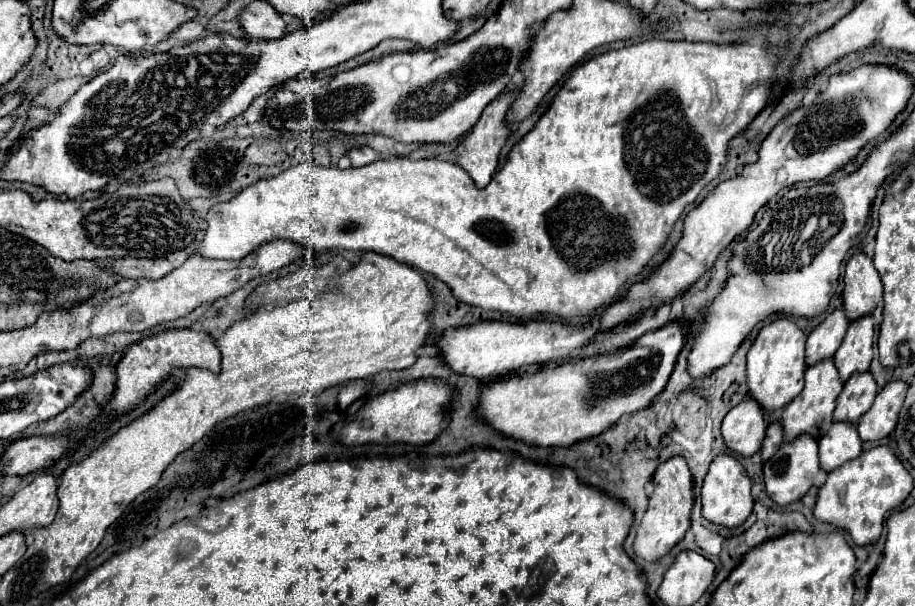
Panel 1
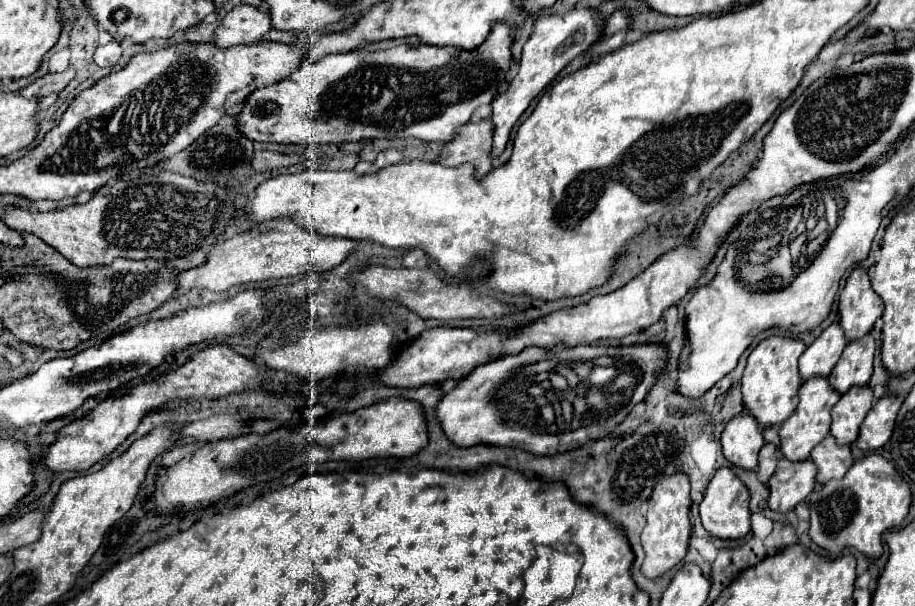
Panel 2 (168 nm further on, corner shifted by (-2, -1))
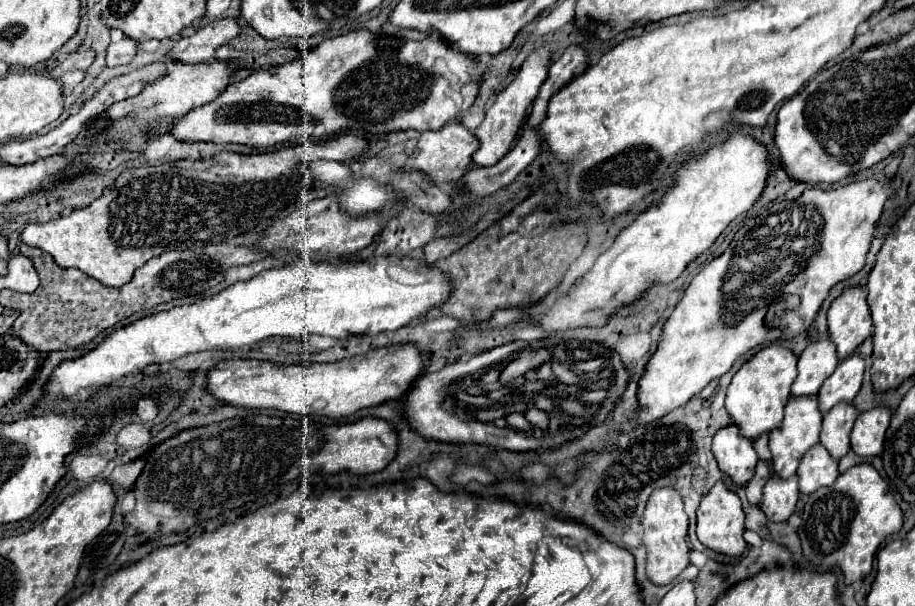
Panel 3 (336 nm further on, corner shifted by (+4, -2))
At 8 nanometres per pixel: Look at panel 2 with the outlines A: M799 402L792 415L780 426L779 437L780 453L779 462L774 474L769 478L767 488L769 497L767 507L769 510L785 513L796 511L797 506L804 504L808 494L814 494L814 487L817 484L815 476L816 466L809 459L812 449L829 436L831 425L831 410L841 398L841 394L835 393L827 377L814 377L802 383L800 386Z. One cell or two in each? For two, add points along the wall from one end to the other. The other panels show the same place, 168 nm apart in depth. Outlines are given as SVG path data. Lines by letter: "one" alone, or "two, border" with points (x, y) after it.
A: two, border (780, 457), (783, 456), (792, 461), (808, 459)

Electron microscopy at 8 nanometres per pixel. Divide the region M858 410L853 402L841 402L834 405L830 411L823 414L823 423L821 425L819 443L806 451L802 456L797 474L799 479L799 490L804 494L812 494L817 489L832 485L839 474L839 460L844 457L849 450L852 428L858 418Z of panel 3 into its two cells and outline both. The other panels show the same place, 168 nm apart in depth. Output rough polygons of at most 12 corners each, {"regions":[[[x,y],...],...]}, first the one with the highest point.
{"regions":[[[853,402],[823,414],[819,442],[834,459],[849,450]],[[820,442],[797,470],[801,493],[832,485],[838,461]]]}

